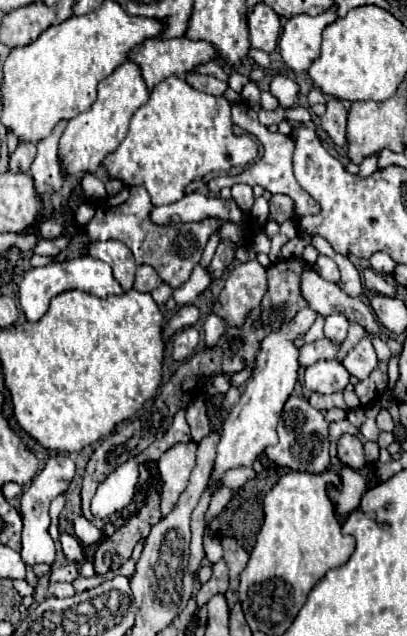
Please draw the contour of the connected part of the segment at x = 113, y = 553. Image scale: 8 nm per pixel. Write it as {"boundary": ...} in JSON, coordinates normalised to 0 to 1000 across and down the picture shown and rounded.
{"boundary":[[[364,767],[364,786],[359,792],[295,830],[280,836],[280,843],[246,852],[236,874],[231,874],[231,896],[236,903],[260,903],[270,896],[290,896],[310,881],[319,881],[319,871],[329,858],[354,849],[378,824],[398,818],[393,808],[393,780],[378,767]]]}

